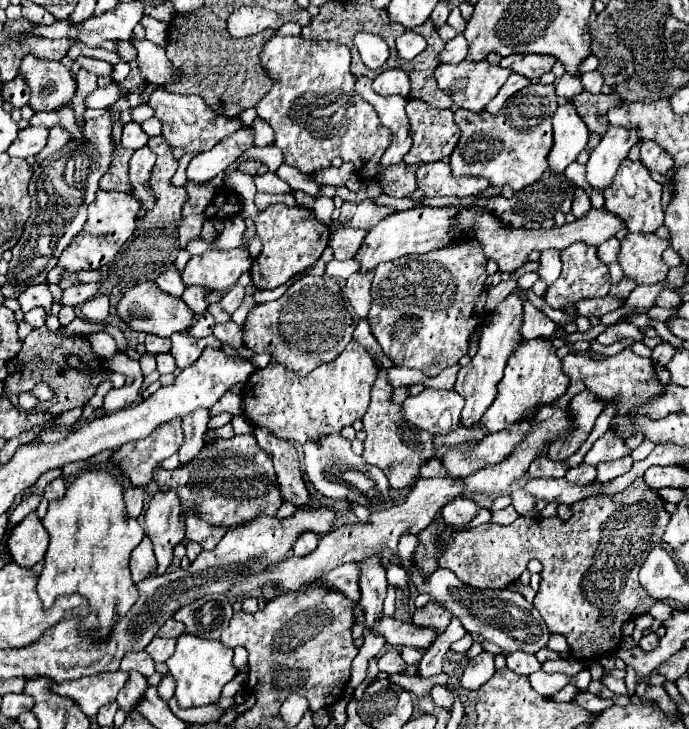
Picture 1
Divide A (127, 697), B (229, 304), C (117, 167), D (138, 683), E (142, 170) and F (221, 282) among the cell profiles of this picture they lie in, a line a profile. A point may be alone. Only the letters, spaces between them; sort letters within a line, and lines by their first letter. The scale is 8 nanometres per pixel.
A D
B
C
E
F

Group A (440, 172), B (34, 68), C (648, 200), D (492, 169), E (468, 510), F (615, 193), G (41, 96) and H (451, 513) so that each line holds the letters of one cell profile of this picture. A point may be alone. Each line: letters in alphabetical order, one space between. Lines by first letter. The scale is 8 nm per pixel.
A
B G
C F
D
E H

